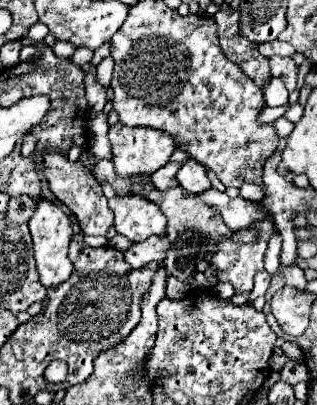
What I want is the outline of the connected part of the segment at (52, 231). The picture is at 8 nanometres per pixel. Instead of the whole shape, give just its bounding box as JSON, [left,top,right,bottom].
[29,199,73,287]

